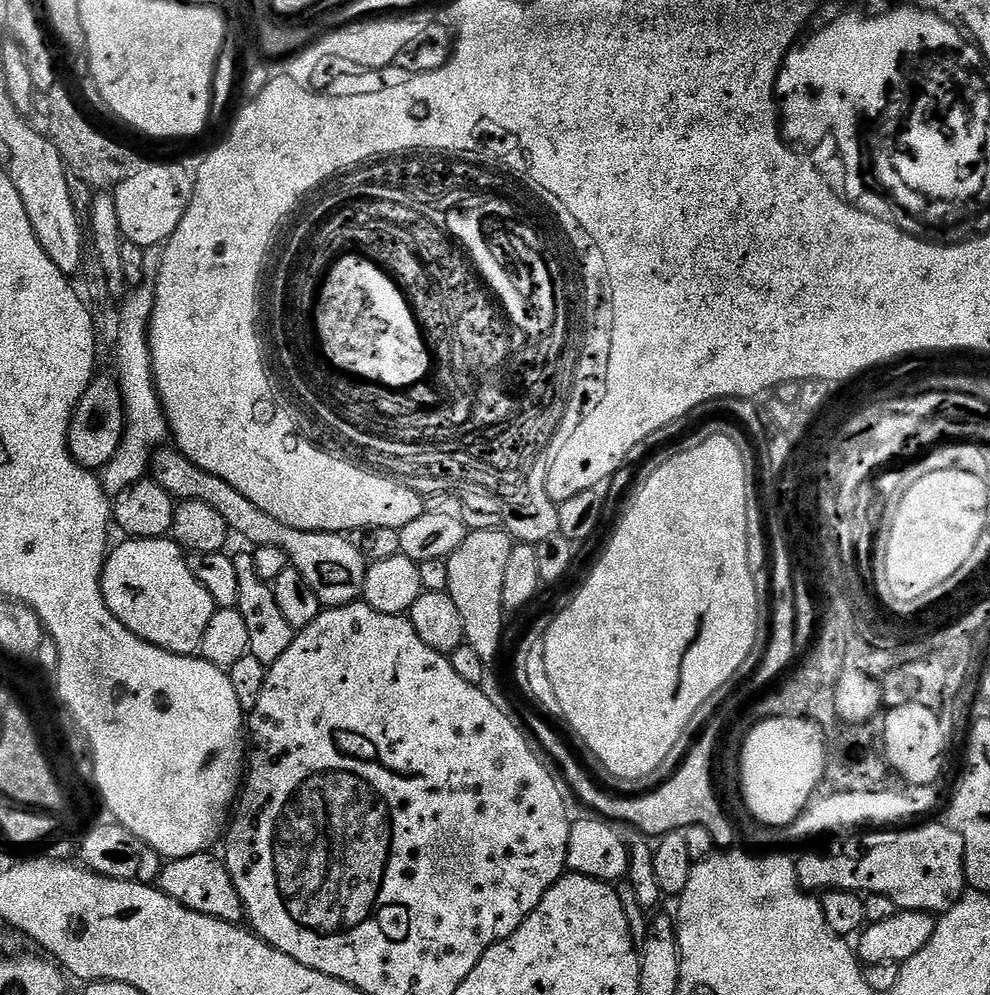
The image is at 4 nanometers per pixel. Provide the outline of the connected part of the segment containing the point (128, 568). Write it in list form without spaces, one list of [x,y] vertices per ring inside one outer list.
[[[128,538],[111,549],[104,562],[104,575],[100,578],[100,592],[104,595],[106,606],[138,638],[150,642],[176,656],[195,656],[202,646],[202,634],[206,634],[206,626],[210,626],[210,618],[216,612],[216,603],[210,594],[206,594],[206,586],[194,578],[188,565],[188,556],[183,548],[171,538],[158,540],[138,540]]]

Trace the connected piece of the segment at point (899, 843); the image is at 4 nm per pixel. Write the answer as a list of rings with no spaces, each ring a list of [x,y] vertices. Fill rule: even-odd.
[[[947,823],[928,824],[909,832],[872,830],[869,836],[844,840],[825,852],[808,852],[796,860],[800,887],[809,894],[846,890],[882,894],[906,912],[943,914],[951,910],[966,891],[964,843]]]

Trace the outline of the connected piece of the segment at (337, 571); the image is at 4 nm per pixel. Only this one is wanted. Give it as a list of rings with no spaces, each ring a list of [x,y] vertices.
[[[170,448],[157,449],[152,453],[150,465],[151,479],[162,486],[177,501],[193,500],[194,502],[206,502],[226,522],[229,533],[241,536],[249,540],[256,548],[274,546],[281,548],[288,556],[291,567],[306,578],[306,586],[318,594],[318,602],[325,609],[341,608],[347,604],[357,603],[364,591],[364,569],[366,561],[358,550],[348,541],[347,535],[339,532],[307,532],[306,530],[294,530],[278,518],[270,518],[264,510],[258,510],[250,498],[242,498],[230,482],[222,478],[214,478],[214,474],[202,471],[194,462],[190,462],[180,451]]]

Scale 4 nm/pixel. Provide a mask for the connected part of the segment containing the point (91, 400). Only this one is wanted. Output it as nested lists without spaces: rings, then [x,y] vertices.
[[[100,374],[92,379],[74,410],[68,431],[70,454],[83,468],[89,470],[103,470],[110,458],[114,458],[124,433],[124,399],[119,383],[109,376]]]

